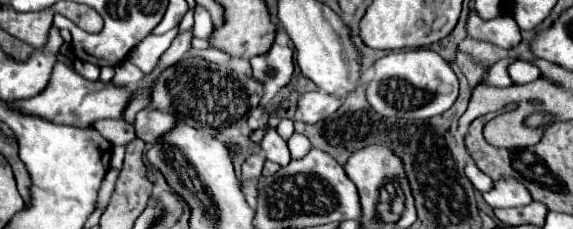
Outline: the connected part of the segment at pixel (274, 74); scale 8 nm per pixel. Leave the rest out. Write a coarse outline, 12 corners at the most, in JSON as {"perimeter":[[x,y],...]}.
{"perimeter":[[274,43],[250,59],[258,81],[286,87],[294,75],[294,49]]}

